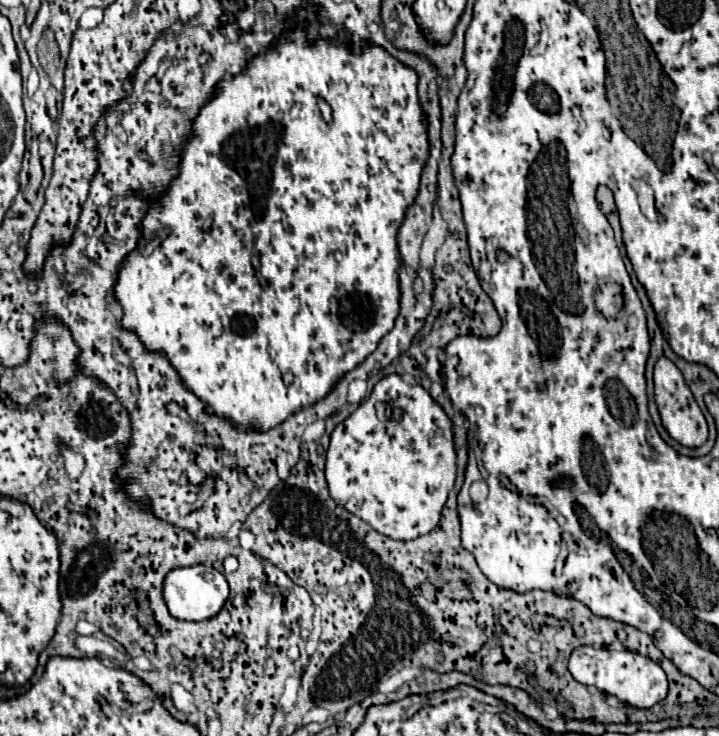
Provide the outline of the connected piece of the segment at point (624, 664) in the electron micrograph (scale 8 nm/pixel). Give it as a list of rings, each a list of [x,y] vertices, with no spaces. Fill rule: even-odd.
[[[584,645],[572,651],[568,669],[576,681],[584,685],[594,685],[602,693],[616,695],[620,701],[632,707],[648,709],[656,705],[660,699],[664,699],[664,695],[668,693],[668,679],[662,667],[652,659],[632,651],[608,651],[608,649],[594,649],[590,645]]]

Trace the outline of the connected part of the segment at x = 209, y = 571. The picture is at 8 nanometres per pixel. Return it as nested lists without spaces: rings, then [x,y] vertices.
[[[206,565],[182,567],[168,573],[164,581],[164,599],[170,615],[182,621],[204,621],[214,617],[228,599],[228,583],[220,571]]]

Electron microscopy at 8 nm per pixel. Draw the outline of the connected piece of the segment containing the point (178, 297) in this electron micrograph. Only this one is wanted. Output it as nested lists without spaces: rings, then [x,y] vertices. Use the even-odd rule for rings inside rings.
[[[300,21],[276,37],[270,49],[248,59],[238,75],[220,79],[212,99],[200,107],[192,121],[192,133],[180,155],[178,175],[162,195],[148,199],[148,211],[142,219],[144,229],[152,229],[152,221],[156,221],[168,231],[168,235],[148,257],[126,255],[118,269],[112,297],[122,309],[120,327],[132,331],[146,351],[160,351],[180,373],[186,389],[206,403],[206,413],[232,421],[238,431],[264,433],[274,429],[292,413],[324,399],[334,385],[346,373],[356,369],[378,347],[380,339],[392,331],[400,311],[400,257],[396,235],[406,209],[414,203],[428,155],[428,121],[418,99],[416,71],[394,59],[380,45],[366,43],[356,51],[352,43],[340,39],[308,41],[306,21]],[[322,105],[332,113],[326,115]]]

